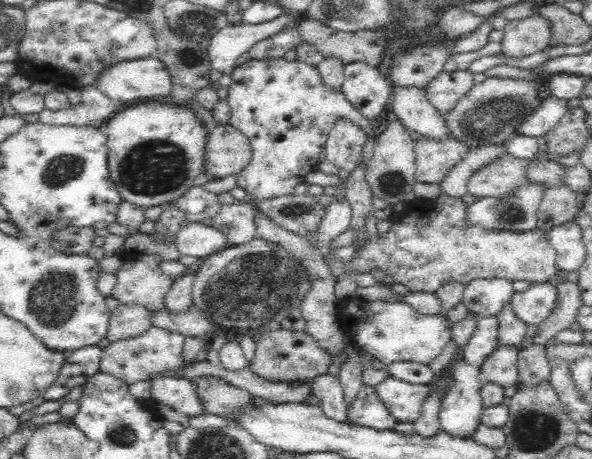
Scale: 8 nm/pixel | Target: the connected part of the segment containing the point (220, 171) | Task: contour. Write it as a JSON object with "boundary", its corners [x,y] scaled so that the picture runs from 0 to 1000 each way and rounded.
{"boundary":[[[383,272],[355,277],[348,309],[345,366],[360,390],[400,381],[426,346],[421,303]]]}

